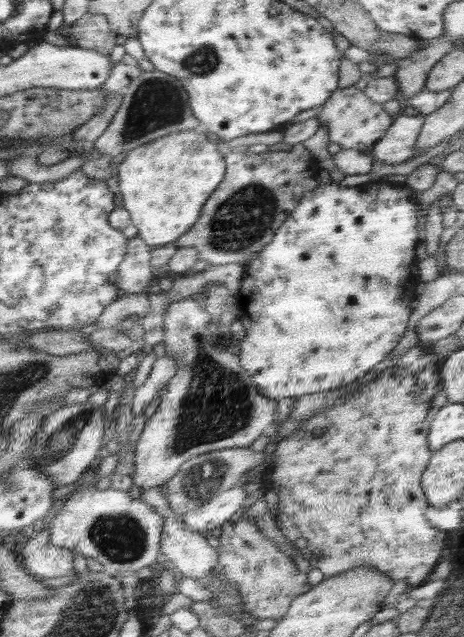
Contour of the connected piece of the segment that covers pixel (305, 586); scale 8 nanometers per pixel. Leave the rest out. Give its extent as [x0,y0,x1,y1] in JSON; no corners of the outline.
[213,509,311,619]

